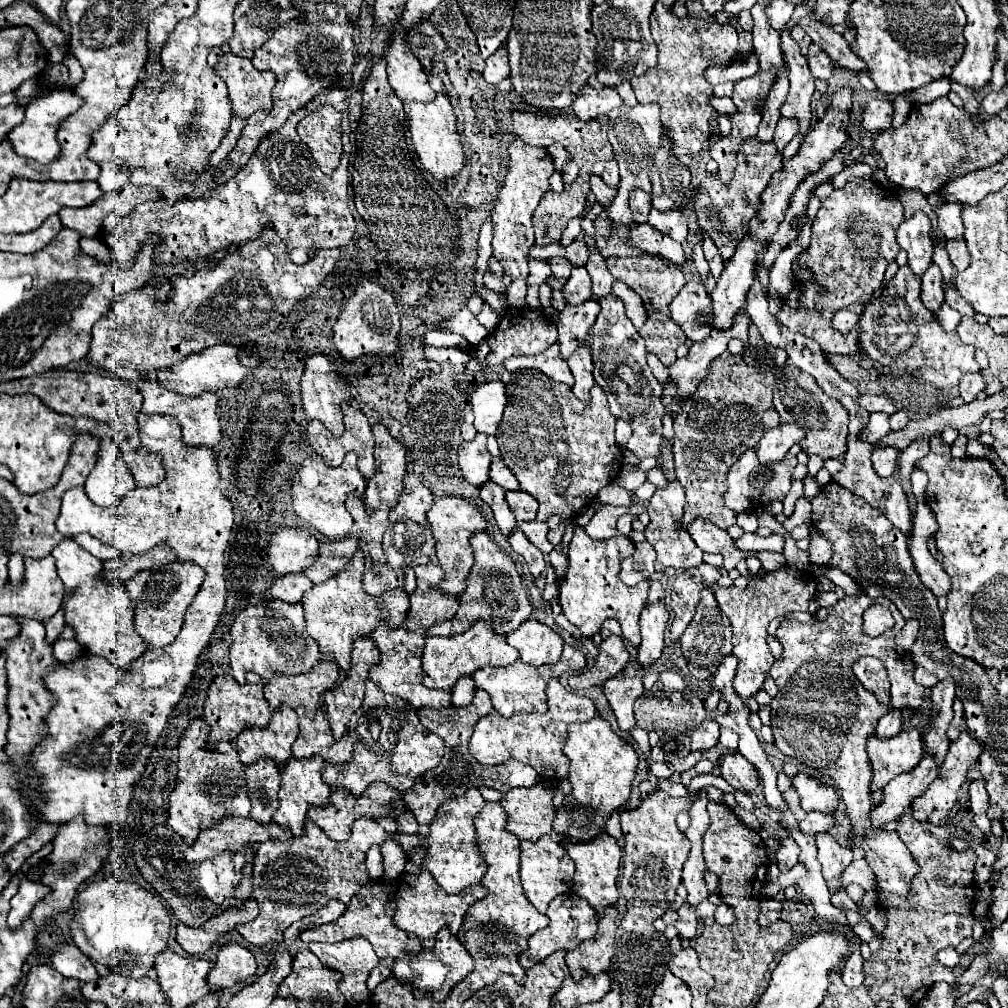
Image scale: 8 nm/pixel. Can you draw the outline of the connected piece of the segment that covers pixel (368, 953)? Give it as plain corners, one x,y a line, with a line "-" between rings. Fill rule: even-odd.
361,937
341,941
341,943
311,943
309,949
319,957
319,961
343,975
339,981
339,991
343,993
349,1005
369,1003
367,977
375,965
379,965
379,957
375,955
371,943

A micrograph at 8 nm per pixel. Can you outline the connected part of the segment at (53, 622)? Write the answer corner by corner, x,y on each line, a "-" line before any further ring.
57,611
57,613
45,623
45,629
47,629
47,641
49,641
49,643
57,641
59,633
63,631
63,613

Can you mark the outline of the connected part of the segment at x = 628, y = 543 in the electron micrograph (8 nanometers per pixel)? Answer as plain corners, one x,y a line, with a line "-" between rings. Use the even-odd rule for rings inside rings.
575,527
575,535
569,543
569,569
565,579
559,585
559,603
563,607
563,615
581,631
583,637
591,639
599,633
605,619
617,619
623,629
623,637
635,647
641,643
639,635
639,615
647,605
649,583
639,583
627,587
619,579
621,561
633,555
635,545
629,537
617,535
611,539
595,541
591,539
583,527

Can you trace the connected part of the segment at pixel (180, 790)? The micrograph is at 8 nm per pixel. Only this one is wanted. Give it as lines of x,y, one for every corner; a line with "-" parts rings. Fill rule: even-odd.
217,743
217,751
201,755
185,753
179,761
177,787
169,797
167,825
189,845
195,843
203,829
213,829
223,817
249,817
251,803
247,797
247,777
233,743

